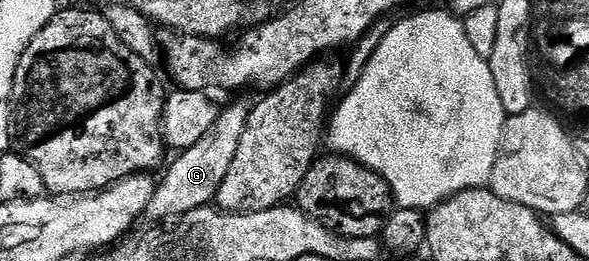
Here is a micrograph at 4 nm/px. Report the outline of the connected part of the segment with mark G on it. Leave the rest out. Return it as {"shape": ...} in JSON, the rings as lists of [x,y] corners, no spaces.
{"shape":[[[231,103],[220,110],[215,124],[189,149],[178,152],[174,156],[171,168],[158,180],[153,197],[147,206],[146,218],[151,221],[171,221],[180,215],[215,203],[215,194],[229,173],[229,165],[237,153],[237,144],[241,141],[241,133],[245,133],[247,118],[251,107],[243,103]]]}

